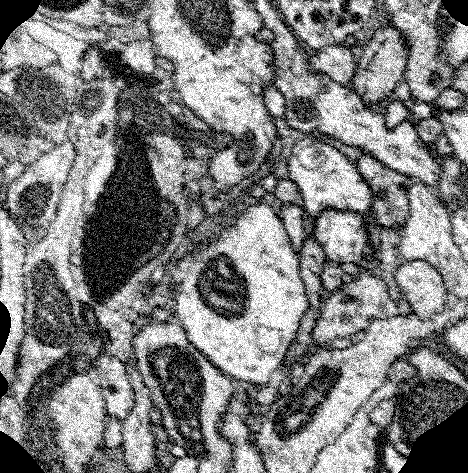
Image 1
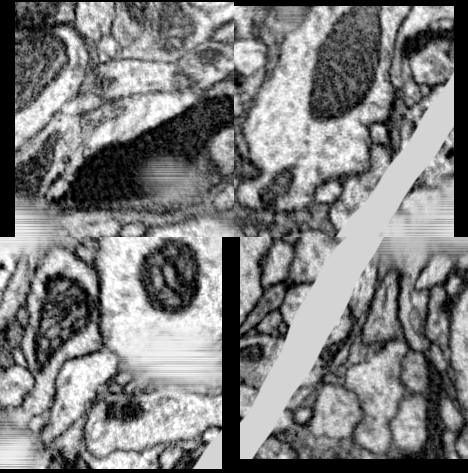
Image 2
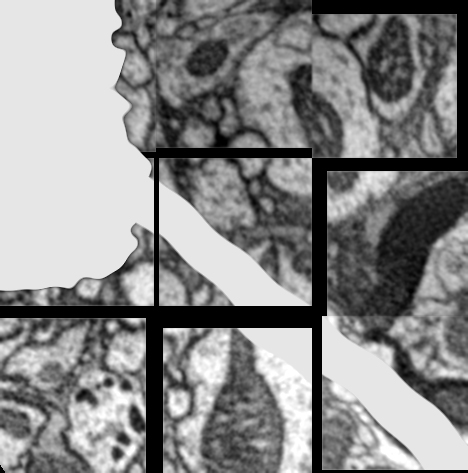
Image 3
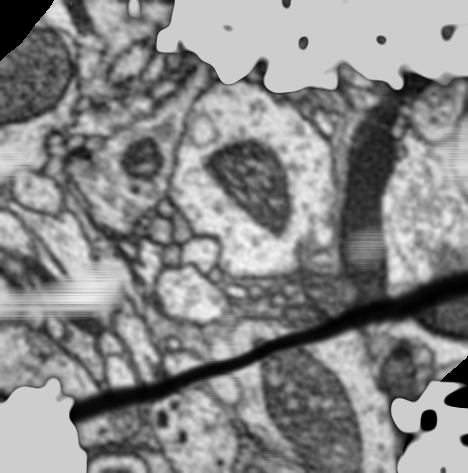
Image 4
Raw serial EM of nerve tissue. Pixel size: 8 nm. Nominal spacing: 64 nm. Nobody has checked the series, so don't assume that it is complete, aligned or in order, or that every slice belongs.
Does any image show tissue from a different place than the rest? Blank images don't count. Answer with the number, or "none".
none

